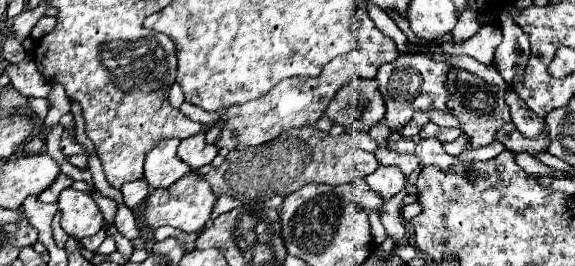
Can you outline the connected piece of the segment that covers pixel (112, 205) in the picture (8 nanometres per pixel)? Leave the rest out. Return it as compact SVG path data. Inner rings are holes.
M98 189L94 191L94 195L92 195L92 197L94 197L94 199L96 199L96 203L100 205L104 219L106 219L106 221L114 221L114 215L116 215L116 211L118 211L118 203L116 203L116 201L112 201L112 199L108 199L108 197L104 197Z

